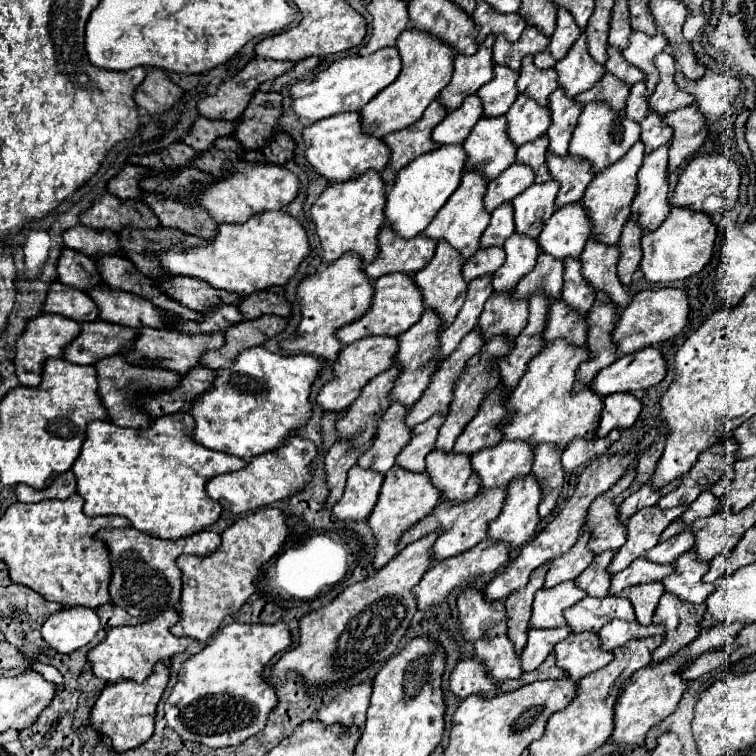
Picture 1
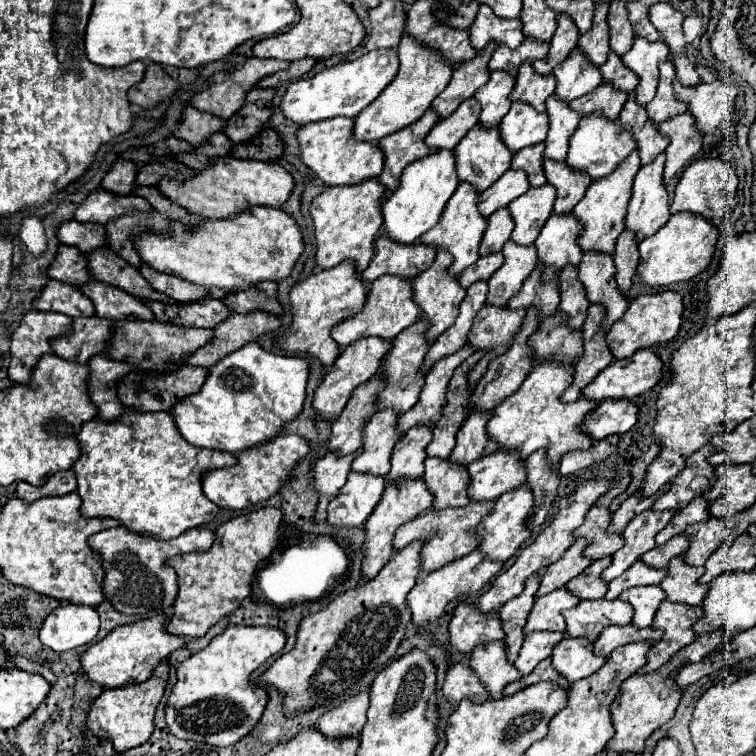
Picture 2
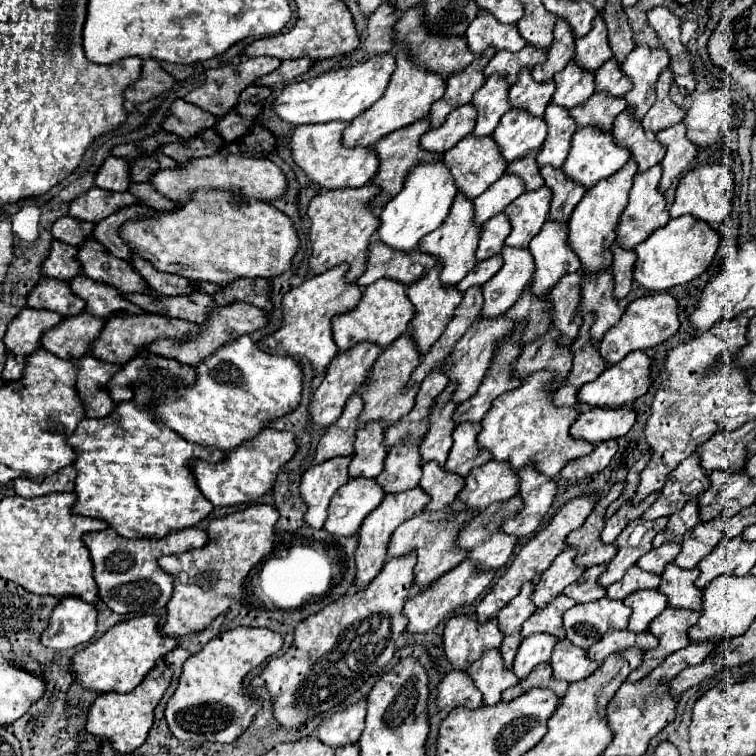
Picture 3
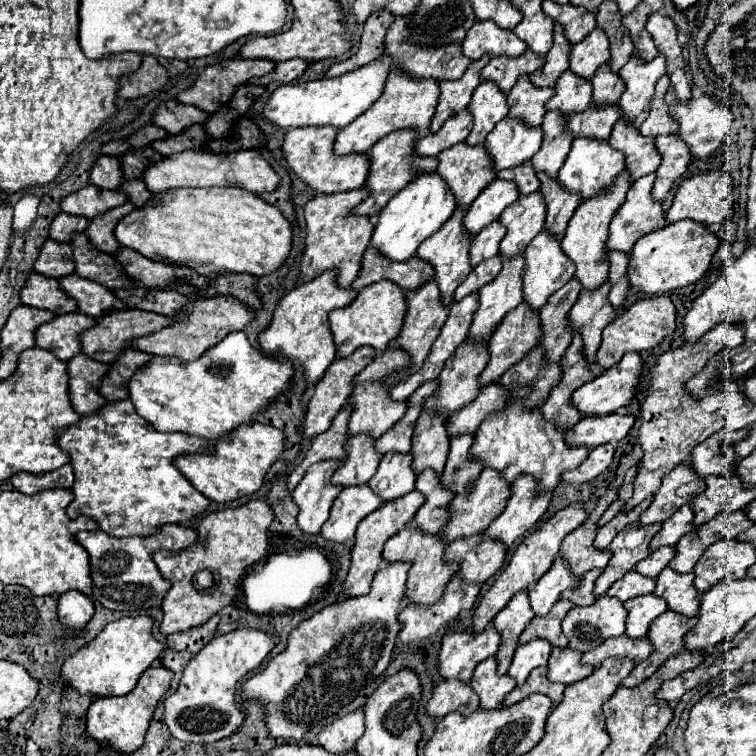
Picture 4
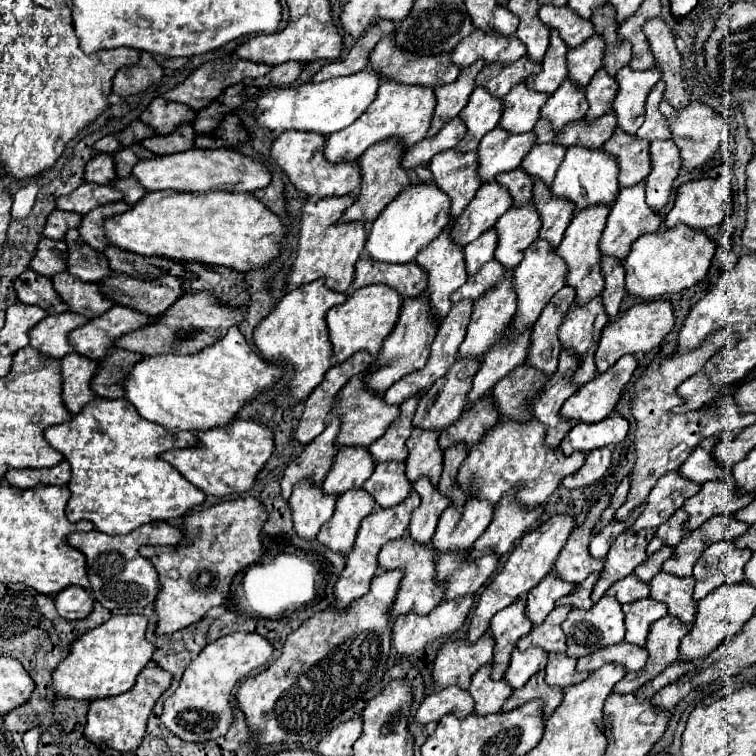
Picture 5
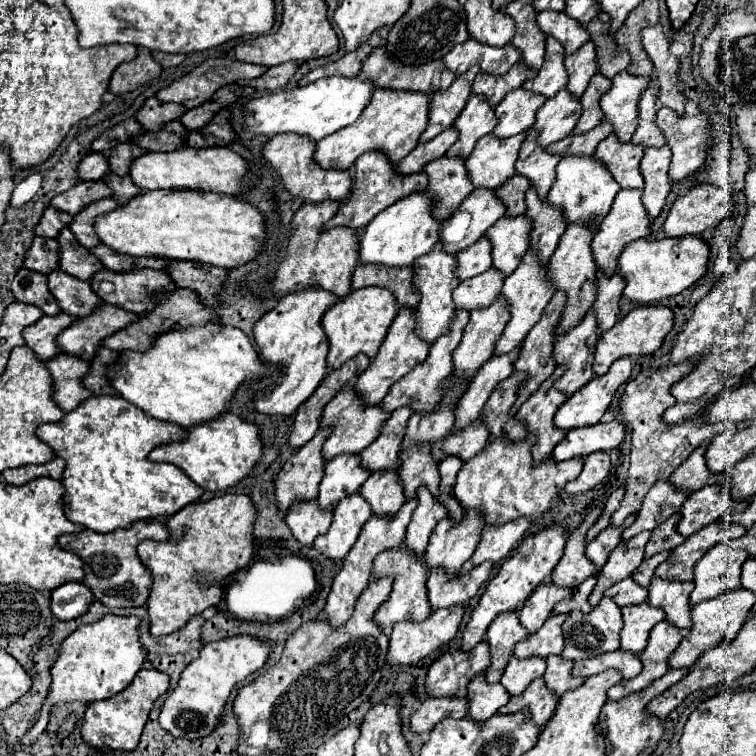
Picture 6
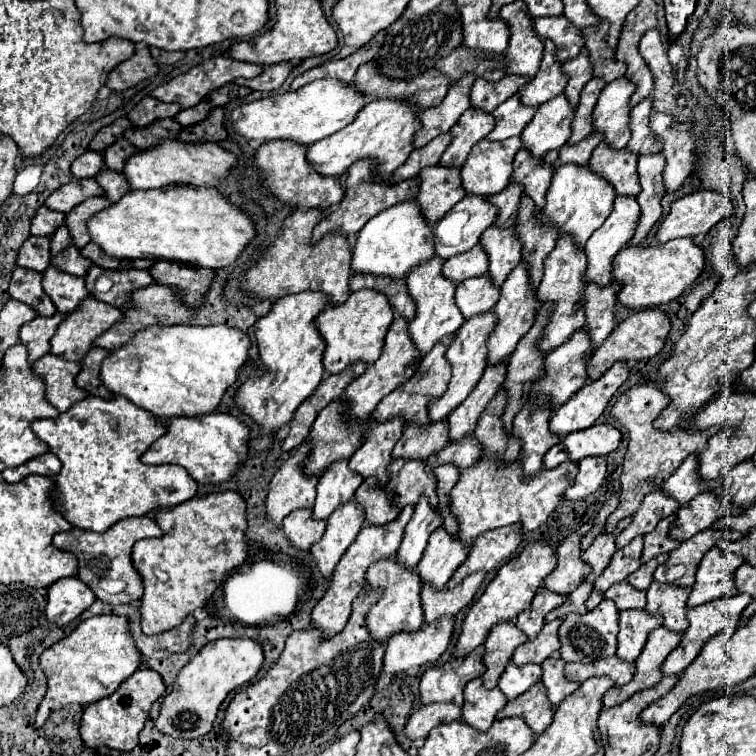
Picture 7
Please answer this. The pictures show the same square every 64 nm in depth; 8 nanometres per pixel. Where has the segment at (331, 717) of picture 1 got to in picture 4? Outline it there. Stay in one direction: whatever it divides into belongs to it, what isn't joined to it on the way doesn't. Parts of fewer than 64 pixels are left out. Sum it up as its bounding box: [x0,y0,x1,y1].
[318,708,364,754]

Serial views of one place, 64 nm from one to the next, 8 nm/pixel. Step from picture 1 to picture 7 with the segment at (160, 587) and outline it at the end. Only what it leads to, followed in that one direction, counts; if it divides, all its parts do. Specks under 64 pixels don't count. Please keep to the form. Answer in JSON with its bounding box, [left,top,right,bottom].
[54,516,164,604]

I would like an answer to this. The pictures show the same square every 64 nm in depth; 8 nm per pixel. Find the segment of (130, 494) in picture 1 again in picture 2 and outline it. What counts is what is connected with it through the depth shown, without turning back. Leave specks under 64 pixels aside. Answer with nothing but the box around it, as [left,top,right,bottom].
[72,410,238,540]

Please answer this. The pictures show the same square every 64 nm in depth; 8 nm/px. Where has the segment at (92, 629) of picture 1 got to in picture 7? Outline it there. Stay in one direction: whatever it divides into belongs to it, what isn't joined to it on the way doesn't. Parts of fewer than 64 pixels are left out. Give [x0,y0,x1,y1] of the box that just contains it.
[46,576,94,628]

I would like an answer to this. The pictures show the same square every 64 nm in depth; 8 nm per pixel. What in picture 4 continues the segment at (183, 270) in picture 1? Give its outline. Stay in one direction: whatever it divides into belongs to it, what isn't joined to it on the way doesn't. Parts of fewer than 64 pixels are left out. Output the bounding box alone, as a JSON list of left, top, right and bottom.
[116,186,292,278]

